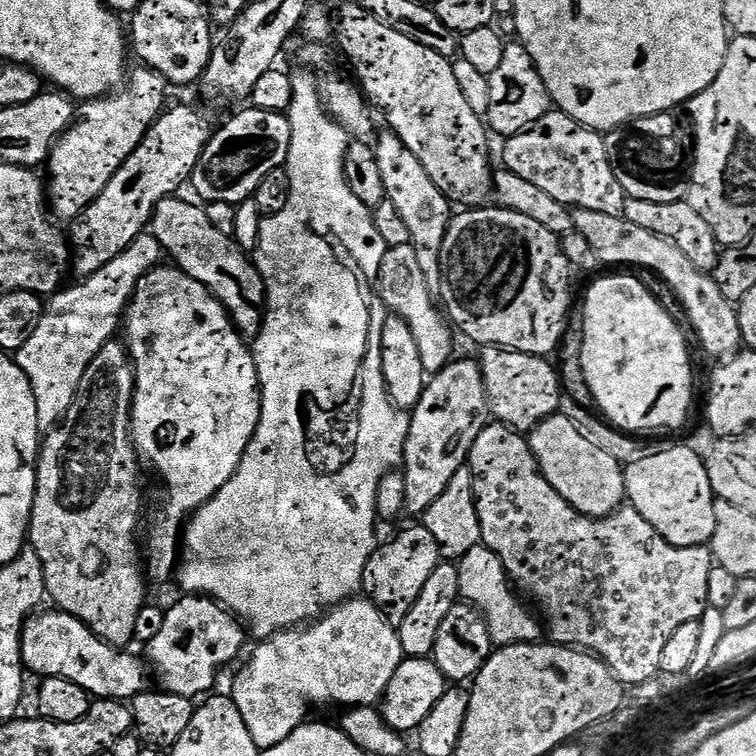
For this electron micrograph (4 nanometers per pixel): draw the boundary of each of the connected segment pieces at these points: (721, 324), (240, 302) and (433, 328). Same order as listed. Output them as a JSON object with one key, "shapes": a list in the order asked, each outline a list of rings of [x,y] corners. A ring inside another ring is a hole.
{"shapes":[[[[575,209],[572,214],[572,227],[590,241],[594,250],[598,250],[601,265],[637,264],[640,268],[657,272],[676,291],[676,296],[680,299],[706,355],[731,358],[744,348],[742,330],[738,330],[736,304],[728,300],[726,294],[718,290],[711,275],[698,270],[698,266],[694,266],[694,262],[690,262],[690,258],[686,258],[686,254],[682,254],[682,250],[678,250],[674,242],[658,234],[650,234],[650,230],[642,230],[642,226],[634,226],[634,222],[621,217],[598,214],[598,210]]],[[[169,198],[158,202],[155,214],[152,215],[150,232],[156,236],[163,251],[168,256],[172,255],[178,267],[190,278],[202,282],[212,291],[227,309],[232,323],[245,338],[255,338],[260,334],[260,327],[264,325],[264,310],[268,307],[268,291],[264,289],[264,279],[260,269],[256,267],[253,257],[249,253],[243,252],[236,244],[235,239],[226,234],[222,234],[207,218],[205,209],[199,203],[187,204],[181,198]]],[[[411,244],[394,246],[382,258],[382,266],[374,278],[385,309],[393,316],[400,316],[410,326],[418,345],[425,373],[435,374],[442,371],[454,359],[456,344],[452,341],[454,328],[446,319],[433,289],[422,274],[422,266],[418,266],[418,254]]]]}

